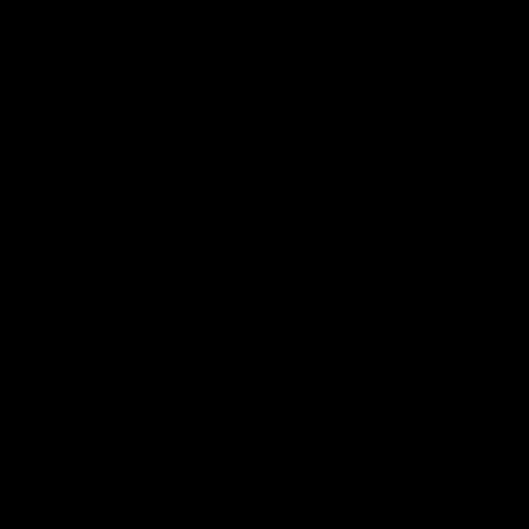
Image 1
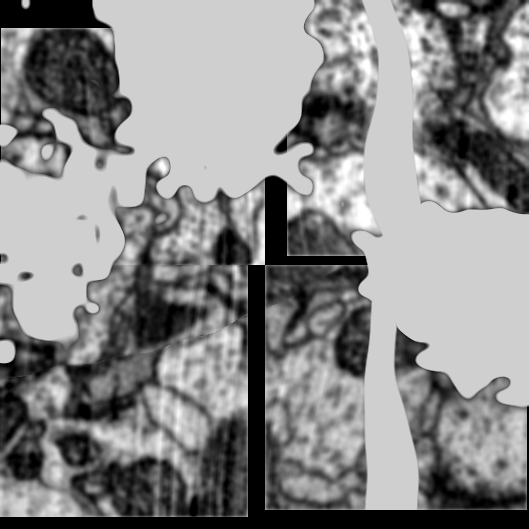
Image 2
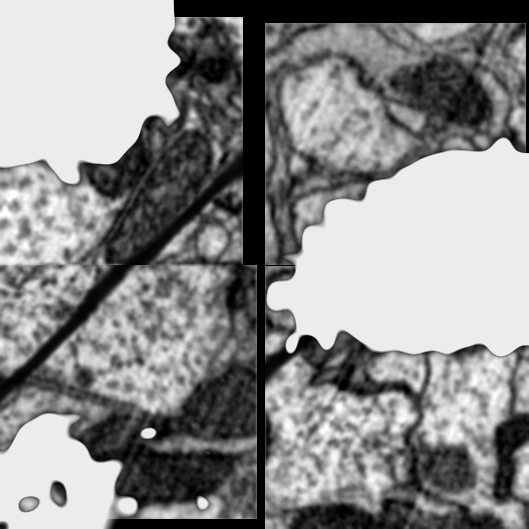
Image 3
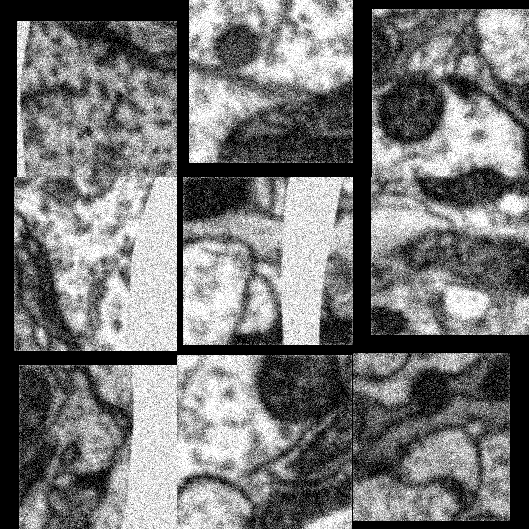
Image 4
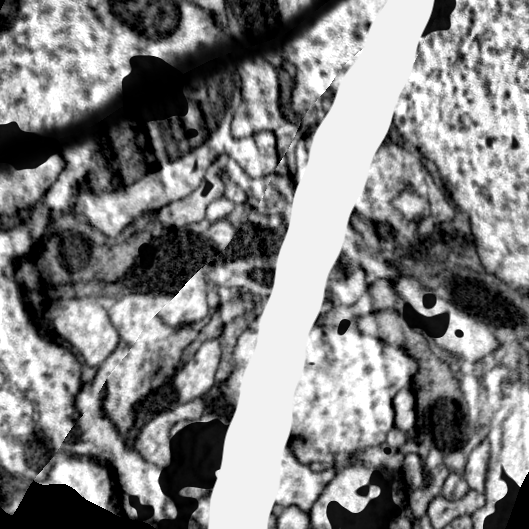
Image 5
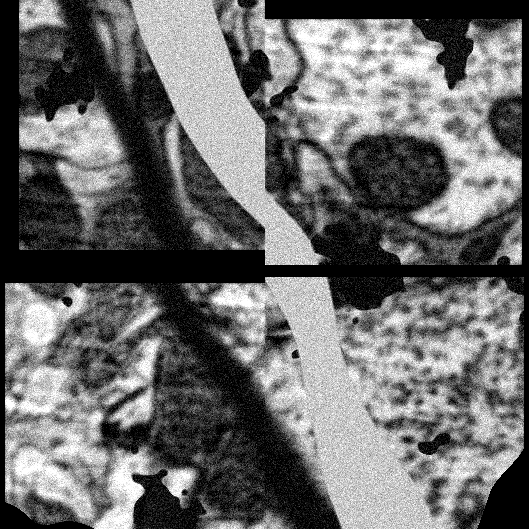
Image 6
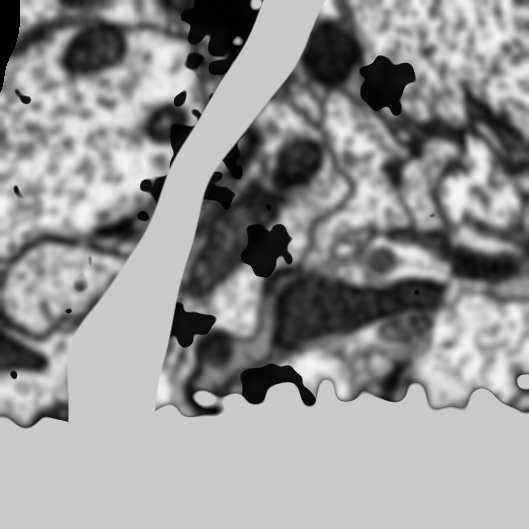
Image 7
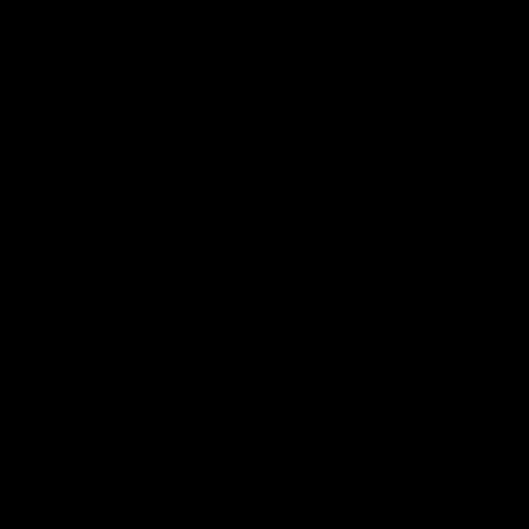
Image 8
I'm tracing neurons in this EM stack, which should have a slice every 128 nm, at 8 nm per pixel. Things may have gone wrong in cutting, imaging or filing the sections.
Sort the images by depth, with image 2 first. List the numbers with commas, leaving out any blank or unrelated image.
2, 7, 5, 3, 4, 6

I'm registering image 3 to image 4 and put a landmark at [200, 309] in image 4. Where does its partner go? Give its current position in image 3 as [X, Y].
[482, 385]

